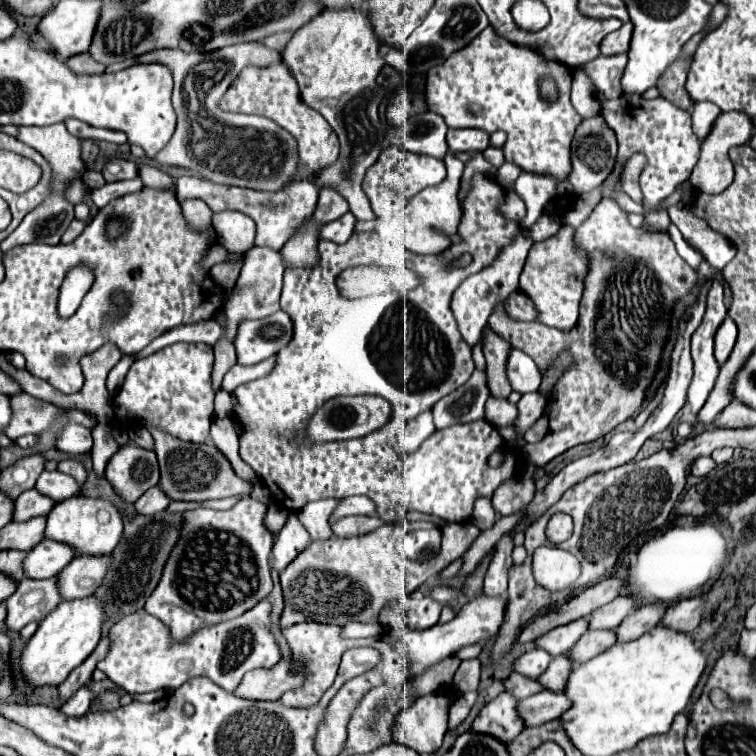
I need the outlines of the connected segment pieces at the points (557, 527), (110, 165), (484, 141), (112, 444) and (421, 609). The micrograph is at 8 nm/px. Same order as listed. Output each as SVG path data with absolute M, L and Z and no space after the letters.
M555 514L551 516L549 524L547 524L547 538L553 544L559 544L563 540L567 540L573 532L573 520L567 514Z
M115 158L115 160L107 162L107 166L103 168L103 176L105 176L107 182L137 178L137 176L139 176L139 166L137 166L135 162L131 162L131 160Z
M449 130L447 144L451 152L483 152L489 146L489 134L483 130Z
M97 424L93 428L93 448L91 448L91 456L93 456L93 468L97 474L103 474L105 464L109 462L109 458L119 450L119 444L113 440L109 426L107 424Z
M423 598L423 600L411 600L409 608L407 608L407 626L411 626L413 630L425 630L431 628L441 614L441 604L431 600L431 598Z

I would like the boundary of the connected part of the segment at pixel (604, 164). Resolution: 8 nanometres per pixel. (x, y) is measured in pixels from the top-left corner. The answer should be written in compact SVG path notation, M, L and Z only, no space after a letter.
M599 116L587 118L579 124L575 130L573 142L571 142L571 172L569 172L569 184L577 188L577 192L591 192L599 188L607 176L613 172L617 156L617 140L615 132L605 124L605 120L599 120Z

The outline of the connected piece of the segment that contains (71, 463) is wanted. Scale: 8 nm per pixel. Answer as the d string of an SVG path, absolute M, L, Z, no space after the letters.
M65 458L65 460L61 460L57 470L63 472L63 474L73 476L77 482L85 482L85 478L87 478L87 470L85 470L85 466L83 466L83 462L79 458Z

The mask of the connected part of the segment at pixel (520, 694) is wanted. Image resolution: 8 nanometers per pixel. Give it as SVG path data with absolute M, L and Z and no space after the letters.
M513 672L513 674L505 680L505 688L507 688L517 700L523 700L523 698L527 698L527 696L533 696L535 692L545 690L537 680L527 678L527 676L521 676L521 674L517 674L517 672Z

